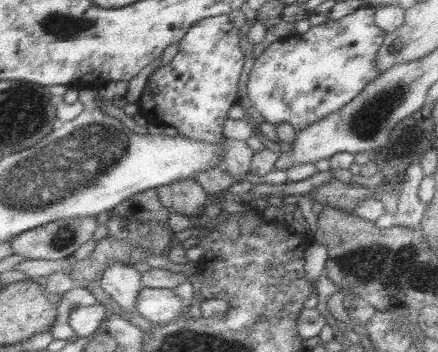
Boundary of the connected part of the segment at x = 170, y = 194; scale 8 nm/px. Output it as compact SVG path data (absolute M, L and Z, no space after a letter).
M178 178L170 184L164 186L157 186L156 192L159 201L171 212L183 215L191 215L197 213L200 207L204 207L209 202L210 193L206 192L202 188L201 184L198 184L193 178Z

